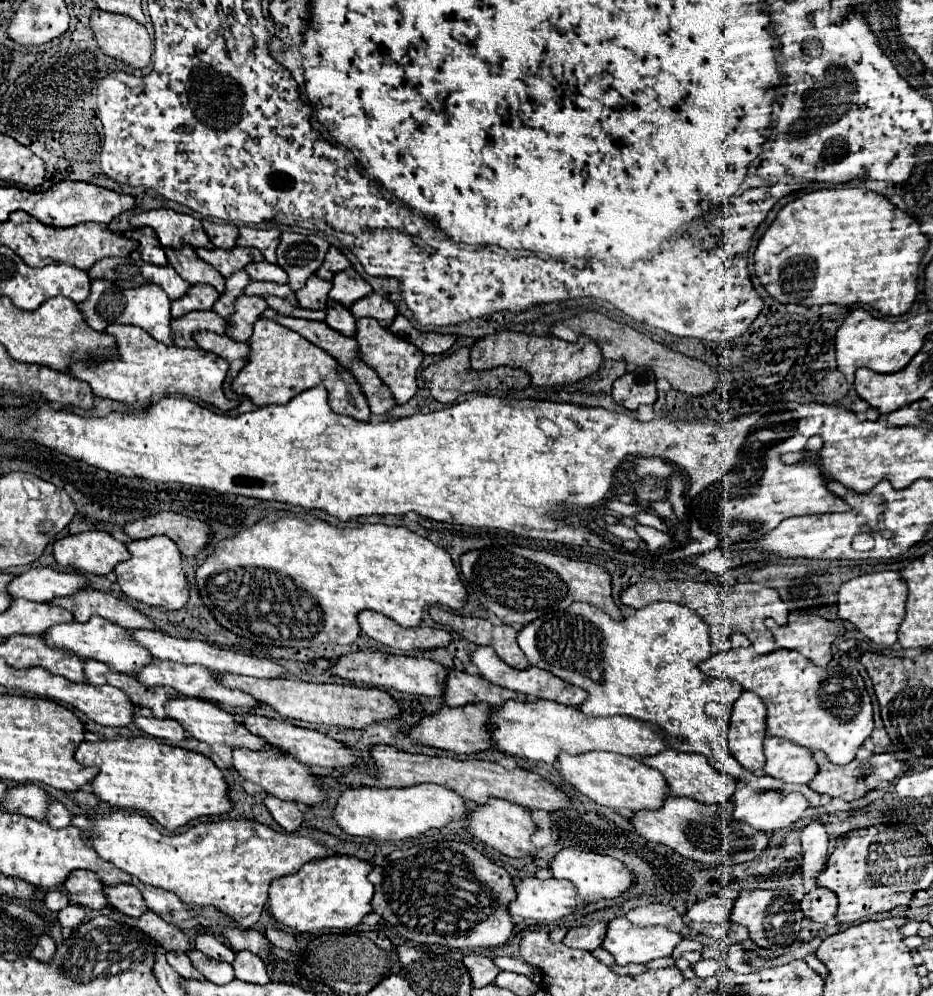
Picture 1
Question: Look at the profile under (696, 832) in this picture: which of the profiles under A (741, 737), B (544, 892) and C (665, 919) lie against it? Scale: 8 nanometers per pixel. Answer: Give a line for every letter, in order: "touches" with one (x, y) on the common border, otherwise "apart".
A: apart
B: apart
C: apart

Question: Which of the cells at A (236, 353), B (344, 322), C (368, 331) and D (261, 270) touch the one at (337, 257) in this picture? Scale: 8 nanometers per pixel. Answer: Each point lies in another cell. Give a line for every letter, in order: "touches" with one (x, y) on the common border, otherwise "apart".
A: apart
B: apart
C: apart
D: apart

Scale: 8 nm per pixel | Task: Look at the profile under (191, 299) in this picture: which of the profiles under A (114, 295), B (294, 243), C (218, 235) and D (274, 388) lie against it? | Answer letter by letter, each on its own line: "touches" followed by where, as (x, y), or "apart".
A: touches (169, 310)
B: apart
C: apart
D: apart

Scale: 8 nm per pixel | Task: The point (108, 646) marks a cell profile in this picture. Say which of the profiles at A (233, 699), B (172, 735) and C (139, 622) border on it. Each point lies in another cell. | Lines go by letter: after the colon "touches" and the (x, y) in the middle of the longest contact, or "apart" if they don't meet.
A: touches (145, 666)
B: apart
C: touches (107, 619)

